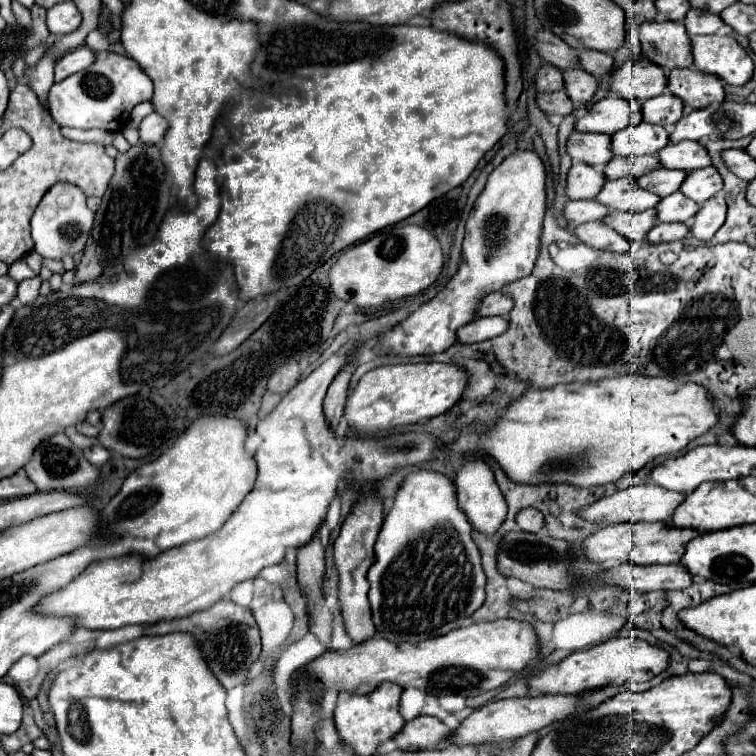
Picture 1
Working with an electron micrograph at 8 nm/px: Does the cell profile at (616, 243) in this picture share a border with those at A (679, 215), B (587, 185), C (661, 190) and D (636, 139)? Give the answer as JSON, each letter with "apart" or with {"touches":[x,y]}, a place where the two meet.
{"A":"apart","B":"apart","C":"apart","D":"apart"}

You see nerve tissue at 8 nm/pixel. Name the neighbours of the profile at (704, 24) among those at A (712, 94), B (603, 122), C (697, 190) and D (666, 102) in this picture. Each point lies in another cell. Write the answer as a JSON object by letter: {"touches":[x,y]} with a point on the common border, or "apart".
{"A":"apart","B":"apart","C":"apart","D":"apart"}

